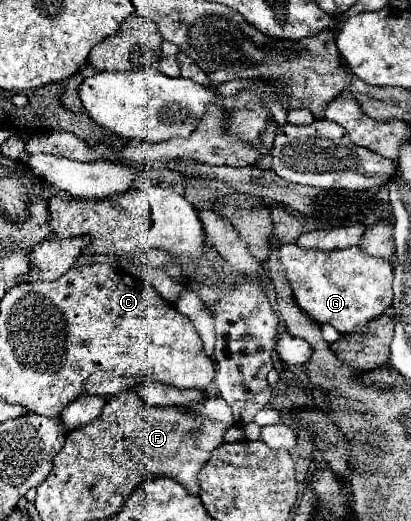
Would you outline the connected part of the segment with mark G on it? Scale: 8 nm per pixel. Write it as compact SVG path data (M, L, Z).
M283 244L279 248L281 264L291 282L297 304L317 322L331 324L339 334L355 334L355 330L369 328L373 320L383 316L393 302L393 266L387 258L375 258L363 248L347 250L303 250L297 244Z

